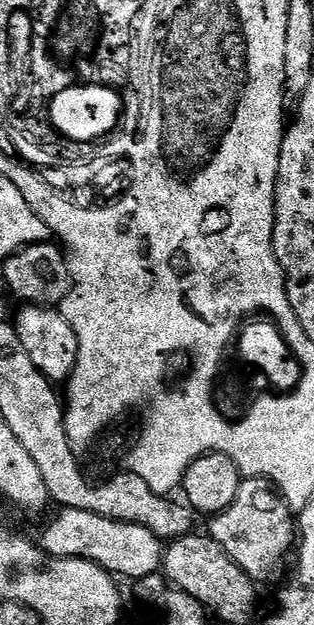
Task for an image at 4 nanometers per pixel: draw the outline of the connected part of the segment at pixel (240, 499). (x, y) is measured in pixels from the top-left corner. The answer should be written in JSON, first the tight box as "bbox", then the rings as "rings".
{"bbox":[208,478,296,583],"rings":[[[246,478],[236,492],[236,500],[224,512],[209,519],[208,536],[232,556],[248,577],[259,583],[274,578],[296,546],[296,514],[272,489],[269,478]]]}

